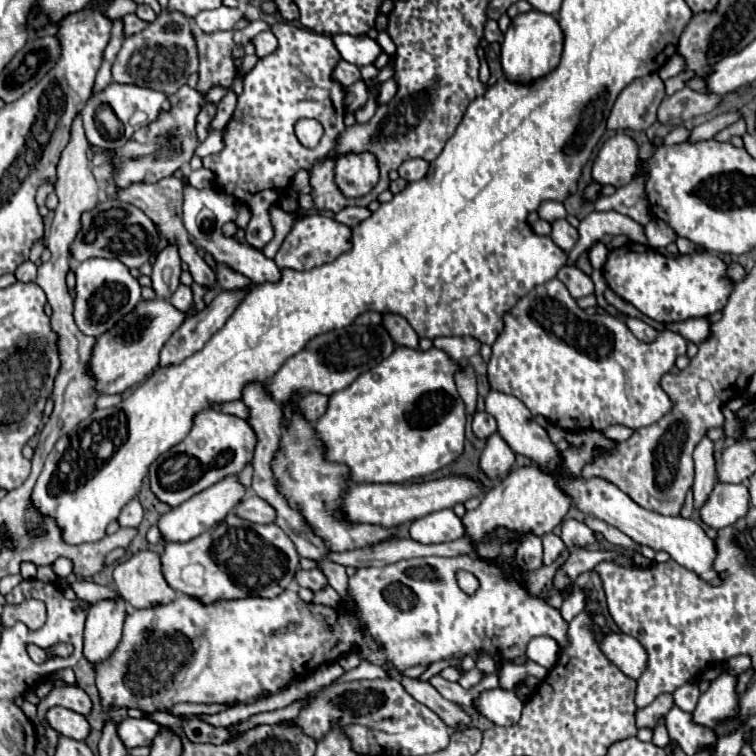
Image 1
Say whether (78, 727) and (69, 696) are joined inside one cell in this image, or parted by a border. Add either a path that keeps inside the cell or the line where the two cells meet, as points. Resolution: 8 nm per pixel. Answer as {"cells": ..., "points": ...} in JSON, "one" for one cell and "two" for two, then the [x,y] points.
{"cells":"two","points":[[46,720],[47,711],[51,707],[56,706],[67,707],[67,709],[71,709],[75,713],[86,716]]}

